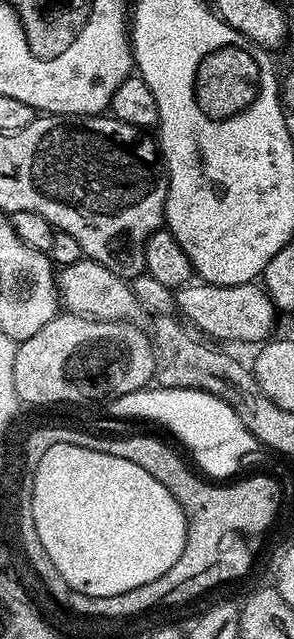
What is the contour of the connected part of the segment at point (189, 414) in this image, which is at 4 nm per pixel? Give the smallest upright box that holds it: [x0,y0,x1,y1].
[106,386,259,480]

